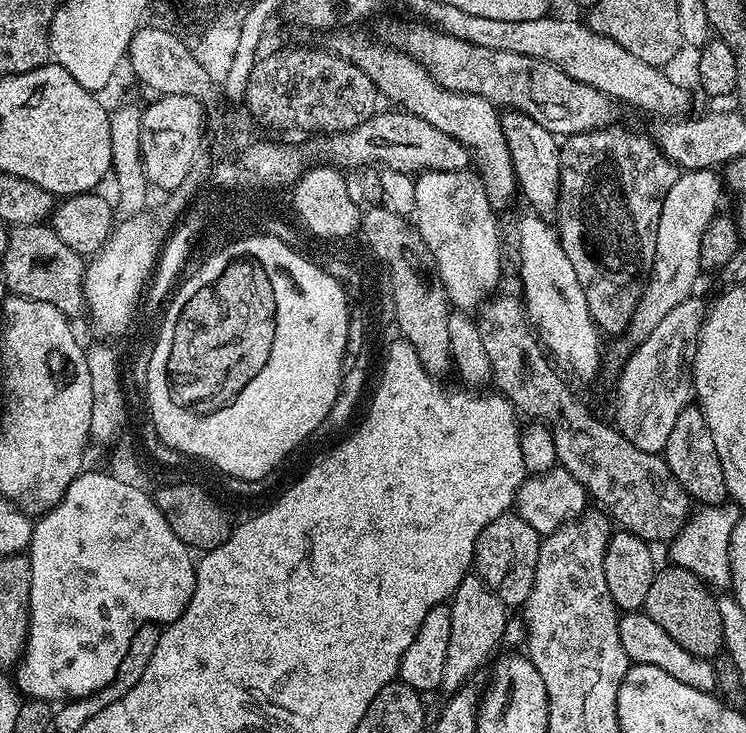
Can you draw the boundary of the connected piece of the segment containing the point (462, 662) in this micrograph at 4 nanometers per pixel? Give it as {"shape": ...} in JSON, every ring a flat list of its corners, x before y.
{"shape":[[469,574,465,576,464,583,456,591,456,595,450,601,452,613,450,614,450,646,446,648,446,666,442,668,442,688,448,694,456,693,462,685,473,679,472,675,487,662,493,659,492,651,504,640,504,632,508,629,510,619,509,609,496,596,495,592,489,590,482,577]]}

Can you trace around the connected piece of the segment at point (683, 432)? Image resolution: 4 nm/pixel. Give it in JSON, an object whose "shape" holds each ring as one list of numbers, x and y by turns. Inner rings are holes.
{"shape":[[689,404,678,414,662,455,670,466,670,474,678,478,682,490,697,505,719,506,729,499,726,478,722,478,722,462,718,462,718,450,699,405]]}

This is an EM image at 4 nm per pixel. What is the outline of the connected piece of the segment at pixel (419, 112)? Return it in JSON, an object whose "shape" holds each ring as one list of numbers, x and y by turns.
{"shape":[[340,36,333,44,331,51,348,60,370,82,374,82,377,93,389,100,389,105,405,112,413,112,418,118,430,122,430,126,438,126,442,134,450,134,458,142,468,147,472,154,472,164,486,190,486,198,490,198,492,207,502,210,512,199,517,199,518,185,514,166,510,158,510,146,506,146,506,134,502,134,500,112,495,104,486,102,486,98,478,98,478,94,462,94,446,90,436,83,433,76,414,58,410,58,399,48,384,44,371,44,360,36]]}

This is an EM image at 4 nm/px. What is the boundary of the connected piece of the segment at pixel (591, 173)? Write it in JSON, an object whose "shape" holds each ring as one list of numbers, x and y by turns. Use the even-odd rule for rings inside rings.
{"shape":[[613,126,595,128,567,137,560,150,560,197,554,213,556,235,578,274,582,294,586,294,586,306,590,306,592,321,601,333,619,337,628,328,630,318,642,298,644,283,654,262,654,242,658,238,658,214,662,214,662,202,674,186,678,169,664,157,664,151,651,135,631,132,628,128]]}

